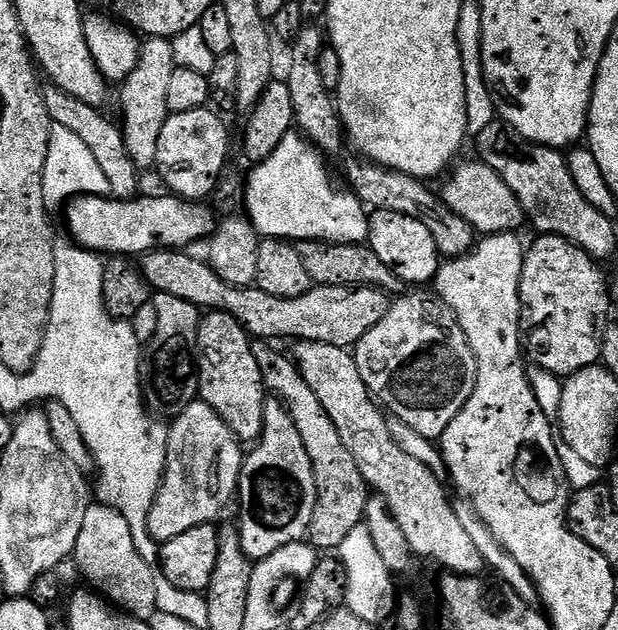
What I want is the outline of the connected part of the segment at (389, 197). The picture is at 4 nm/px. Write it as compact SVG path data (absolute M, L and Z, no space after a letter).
M362 160L355 161L347 169L347 181L350 192L358 197L362 205L366 205L368 210L374 211L397 211L401 215L410 215L416 217L417 220L423 221L425 227L429 227L429 235L433 235L433 243L437 243L437 251L440 258L450 259L452 257L463 257L466 253L470 253L477 244L477 234L471 228L469 223L465 223L465 219L461 219L457 214L445 204L438 196L435 197L426 189L424 182L417 177L410 177L404 173L399 173L395 169L386 169L383 165L374 163L364 163Z

